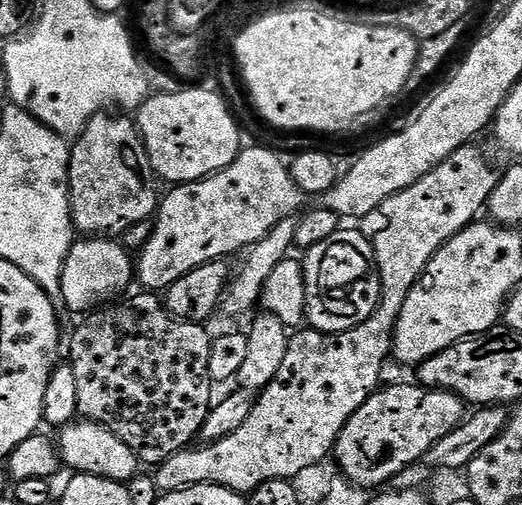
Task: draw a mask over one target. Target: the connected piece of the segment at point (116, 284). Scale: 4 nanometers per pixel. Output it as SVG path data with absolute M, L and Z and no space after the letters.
M100 235L84 237L73 242L67 255L58 295L72 312L86 315L103 306L108 300L119 296L118 293L124 290L131 280L133 281L134 274L133 256L121 242Z

